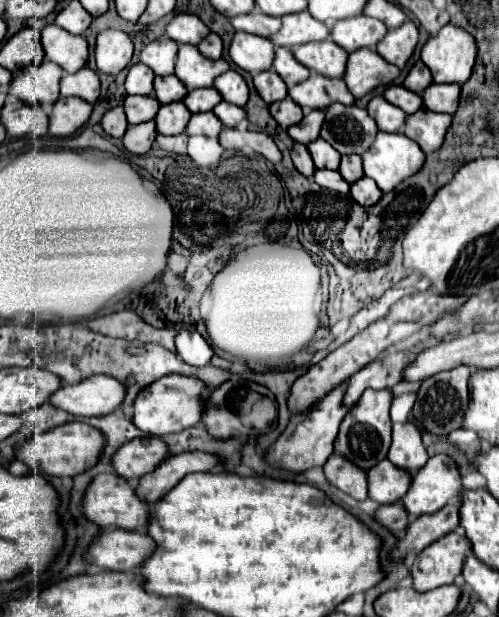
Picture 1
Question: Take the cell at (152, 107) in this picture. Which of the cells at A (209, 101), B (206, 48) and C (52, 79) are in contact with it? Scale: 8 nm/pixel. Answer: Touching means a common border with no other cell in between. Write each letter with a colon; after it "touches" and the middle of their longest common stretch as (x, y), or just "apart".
A: apart
B: apart
C: apart

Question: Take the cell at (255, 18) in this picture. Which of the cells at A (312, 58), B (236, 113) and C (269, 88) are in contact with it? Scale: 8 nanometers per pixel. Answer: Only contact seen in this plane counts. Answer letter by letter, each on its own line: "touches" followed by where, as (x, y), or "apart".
A: apart
B: apart
C: apart

